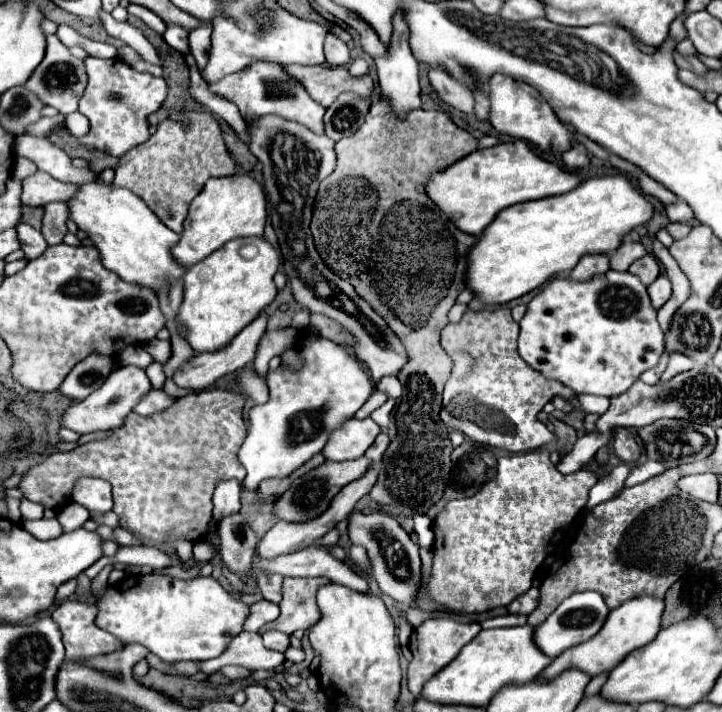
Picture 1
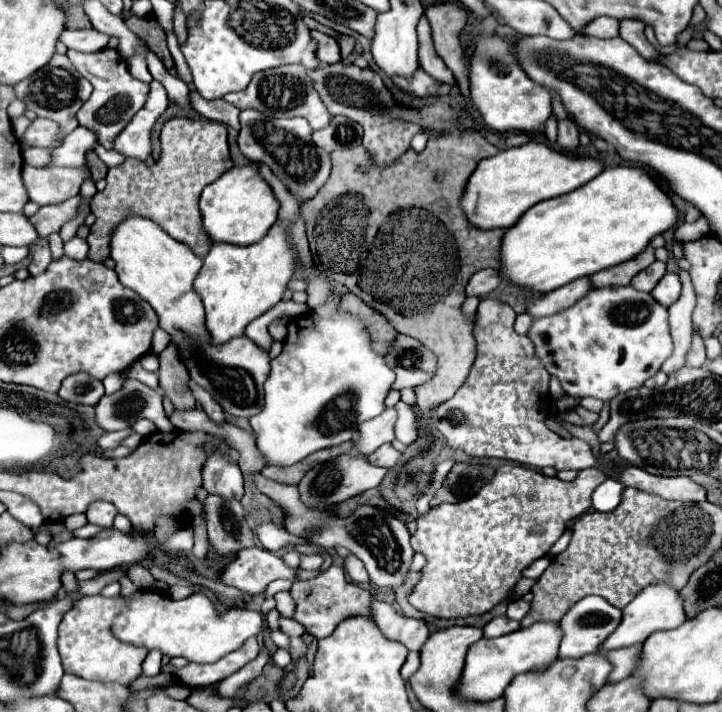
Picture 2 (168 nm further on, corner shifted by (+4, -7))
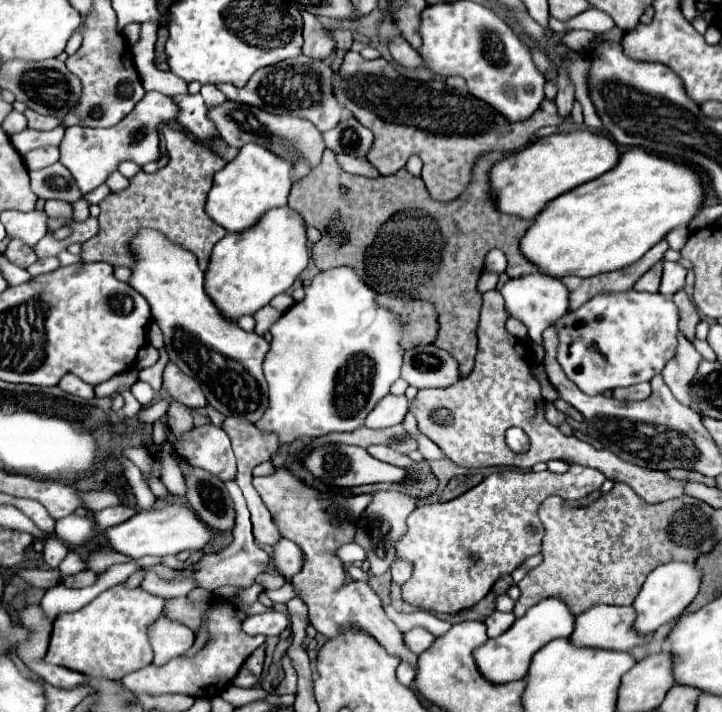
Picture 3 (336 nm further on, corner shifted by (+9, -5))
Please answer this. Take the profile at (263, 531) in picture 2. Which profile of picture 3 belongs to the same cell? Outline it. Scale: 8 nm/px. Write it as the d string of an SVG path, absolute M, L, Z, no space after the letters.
M350 543L341 547L337 551L337 556L339 556L344 565L349 565L356 561L363 562L366 559L366 552L361 546Z

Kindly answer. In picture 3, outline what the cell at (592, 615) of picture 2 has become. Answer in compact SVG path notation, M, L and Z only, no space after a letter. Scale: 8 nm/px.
M593 606L587 612L577 616L575 632L571 636L571 642L577 646L595 646L595 648L609 648L609 650L631 650L635 646L643 646L649 642L649 636L641 636L633 624L635 624L637 612L635 608L625 606Z

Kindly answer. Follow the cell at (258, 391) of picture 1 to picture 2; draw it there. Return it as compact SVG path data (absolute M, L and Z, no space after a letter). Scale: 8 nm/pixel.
M126 216L110 234L110 258L116 262L118 280L140 294L158 314L160 328L166 330L180 348L190 378L206 388L214 400L232 416L250 418L264 406L264 380L270 374L268 352L258 348L250 338L232 338L222 346L208 344L204 326L204 306L192 290L192 282L202 268L198 258L186 244L170 238L156 222L142 216Z

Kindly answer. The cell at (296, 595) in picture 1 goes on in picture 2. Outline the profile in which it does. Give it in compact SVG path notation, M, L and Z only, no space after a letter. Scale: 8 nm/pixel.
M332 566L328 570L324 570L320 576L312 578L312 580L298 580L292 584L290 594L296 602L296 610L292 620L300 622L308 634L312 634L316 640L326 638L332 634L332 630L348 616L370 616L370 592L360 588L358 584L350 584L346 580L346 574L342 568Z

